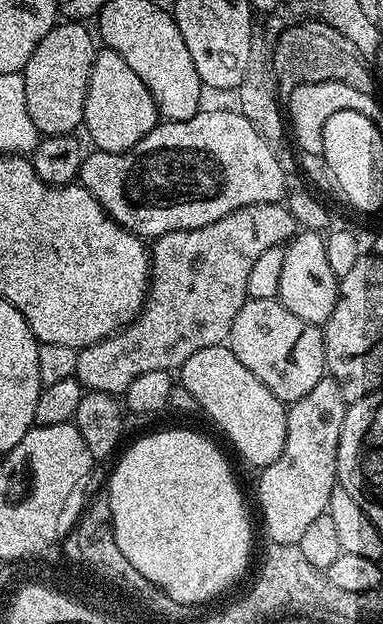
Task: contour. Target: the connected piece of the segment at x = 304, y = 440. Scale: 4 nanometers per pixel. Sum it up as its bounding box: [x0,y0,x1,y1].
[256,374,348,544]

